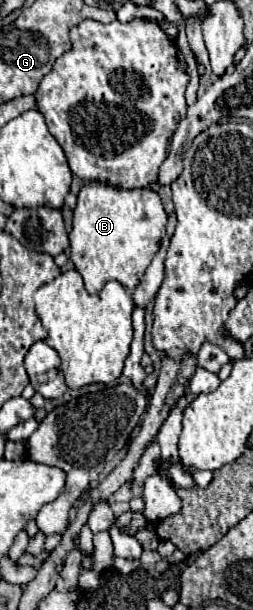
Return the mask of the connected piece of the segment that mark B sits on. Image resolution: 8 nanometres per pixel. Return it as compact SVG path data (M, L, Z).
M97 181L81 187L77 207L73 211L71 261L83 275L85 289L95 295L107 281L119 281L125 289L135 289L153 255L159 251L165 235L167 213L161 197L153 191L131 189L123 191Z

